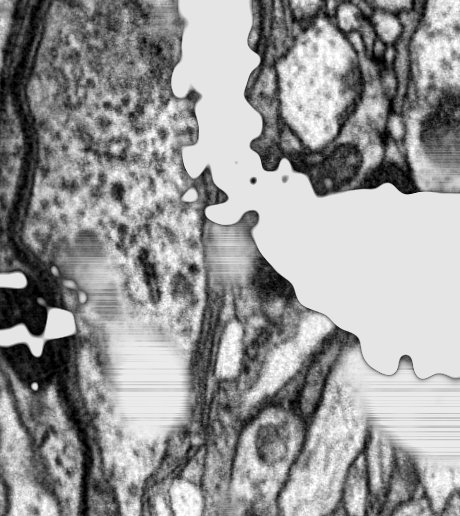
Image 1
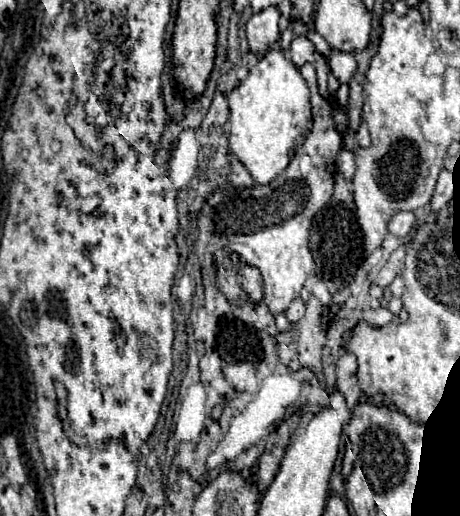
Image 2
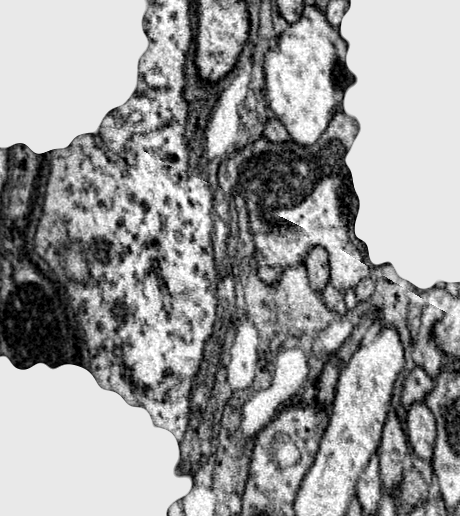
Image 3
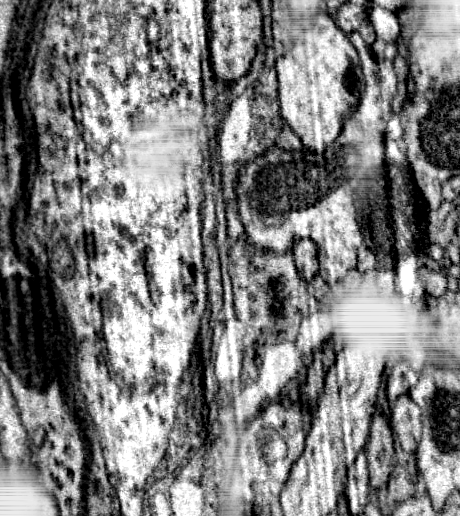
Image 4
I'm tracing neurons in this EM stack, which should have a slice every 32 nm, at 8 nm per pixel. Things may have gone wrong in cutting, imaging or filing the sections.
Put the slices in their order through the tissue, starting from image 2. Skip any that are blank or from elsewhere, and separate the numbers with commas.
2, 1, 4, 3

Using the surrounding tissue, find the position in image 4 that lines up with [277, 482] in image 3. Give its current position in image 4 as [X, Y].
[265, 476]

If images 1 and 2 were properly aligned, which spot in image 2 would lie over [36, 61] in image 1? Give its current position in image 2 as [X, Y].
[13, 114]

